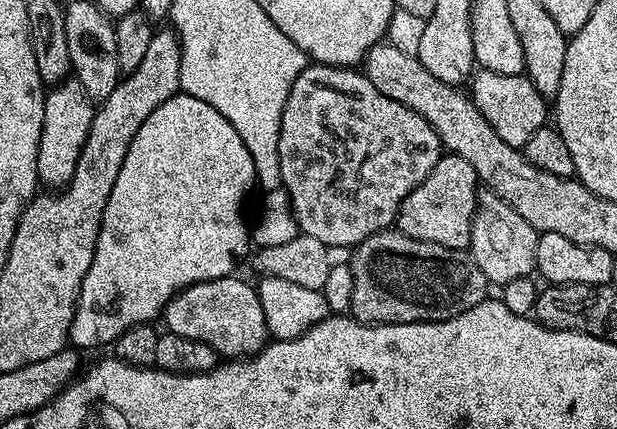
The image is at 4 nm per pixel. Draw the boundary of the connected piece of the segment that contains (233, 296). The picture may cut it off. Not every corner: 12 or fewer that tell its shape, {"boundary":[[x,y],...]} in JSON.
{"boundary":[[236,277],[179,290],[167,333],[244,360],[270,338],[256,286]]}

